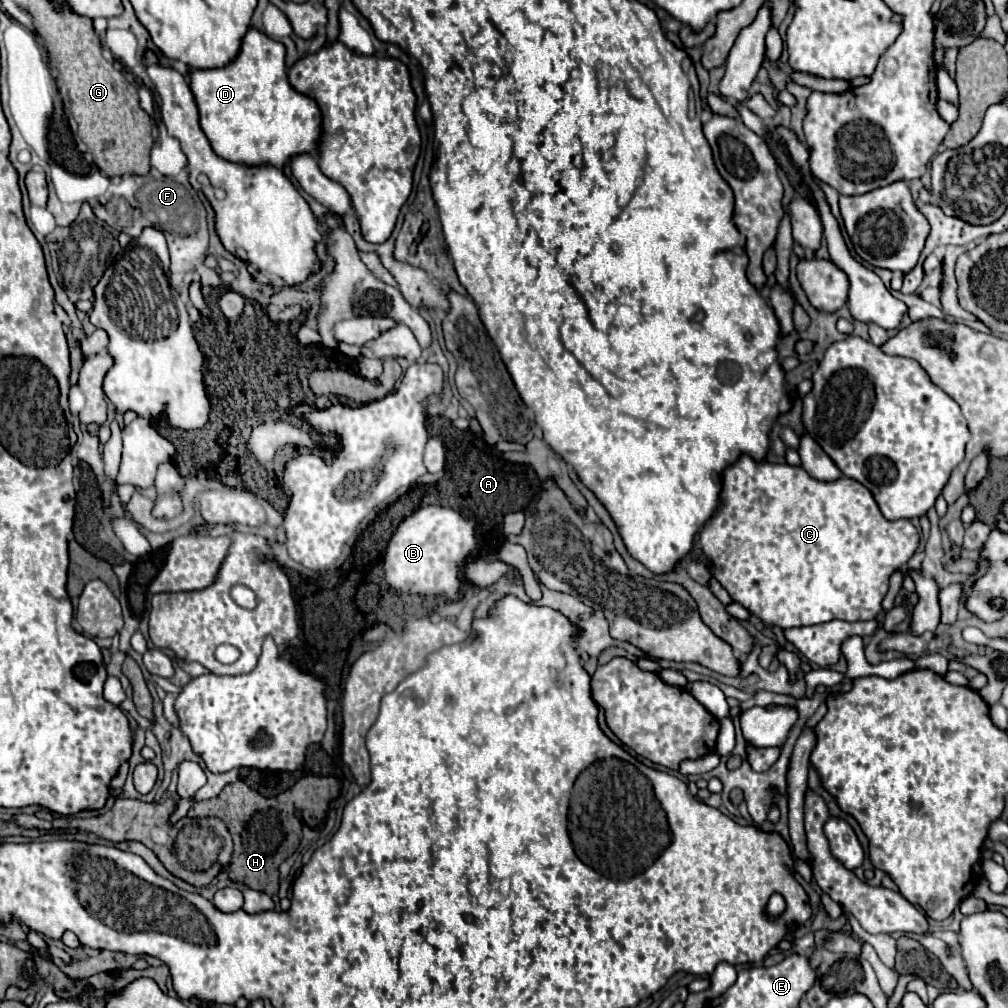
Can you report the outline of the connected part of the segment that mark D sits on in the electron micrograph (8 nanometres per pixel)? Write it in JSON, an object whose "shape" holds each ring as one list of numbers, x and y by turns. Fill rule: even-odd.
{"shape":[[250,28,232,64,214,70,192,70,190,88,200,110,200,126,220,158,244,166,284,168,294,156,318,156,322,114,310,96,302,96,290,86,284,54,280,42]]}

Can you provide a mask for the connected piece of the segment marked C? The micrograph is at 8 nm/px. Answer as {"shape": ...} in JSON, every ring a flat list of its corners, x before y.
{"shape":[[740,454,740,458,724,468,724,480,722,480,722,492,720,492,720,504,714,512,714,516,700,528,700,546,702,554,710,562,710,572,712,576,722,584,722,588,728,590,734,602,744,606,752,616,762,620,764,624,774,624,780,628,794,628,794,626,814,626,814,624,824,624,834,618,838,620,872,620,882,608,880,602,884,594,888,592,888,578,894,570,900,570,910,556,918,548,918,530,908,522,908,520,886,520,874,504,874,498,870,496,868,488,862,488,856,480,850,480,846,476,832,480,832,482,822,482,812,478,802,466,790,466,790,464,770,464,770,462,756,462,748,454]]}

